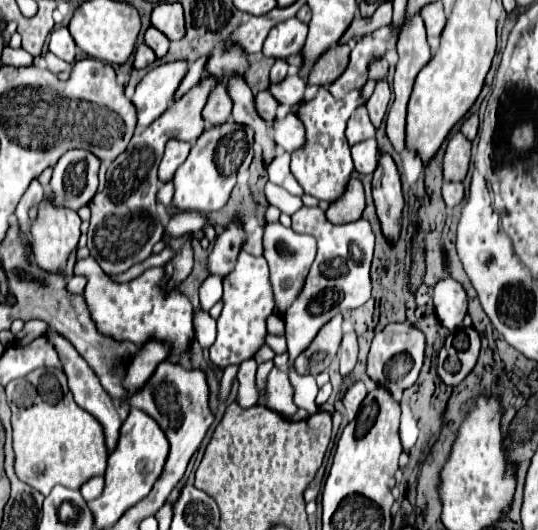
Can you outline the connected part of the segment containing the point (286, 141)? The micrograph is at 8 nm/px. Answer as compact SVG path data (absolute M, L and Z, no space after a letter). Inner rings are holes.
M287 114L283 120L275 122L275 142L289 154L305 146L305 126L295 114Z

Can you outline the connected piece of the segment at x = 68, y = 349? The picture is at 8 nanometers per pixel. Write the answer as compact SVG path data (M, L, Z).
M47 330L43 336L49 336L49 342L53 344L53 348L57 348L57 354L61 356L61 368L63 368L67 380L69 380L69 390L71 390L71 394L75 396L75 402L77 402L83 410L87 410L89 414L93 414L93 416L103 424L107 448L109 448L109 452L113 452L113 448L115 448L115 444L117 444L117 438L119 438L119 428L121 428L121 422L123 422L123 416L121 416L119 408L115 408L111 396L109 396L109 394L103 390L103 386L99 384L99 380L97 380L93 368L89 368L89 364L85 364L83 356L75 352L75 348L73 348L73 344L69 344L69 340L65 340L61 334L57 334L57 332L53 332L53 330Z

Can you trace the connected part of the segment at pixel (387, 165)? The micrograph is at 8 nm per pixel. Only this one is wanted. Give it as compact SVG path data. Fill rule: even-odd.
M389 154L381 156L379 166L373 172L373 200L375 200L383 236L387 238L389 244L395 244L401 234L399 220L403 214L405 200L403 200L401 178L399 178L397 166Z

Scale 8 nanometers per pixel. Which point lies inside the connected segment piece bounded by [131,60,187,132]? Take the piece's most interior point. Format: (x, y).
(153, 94)

